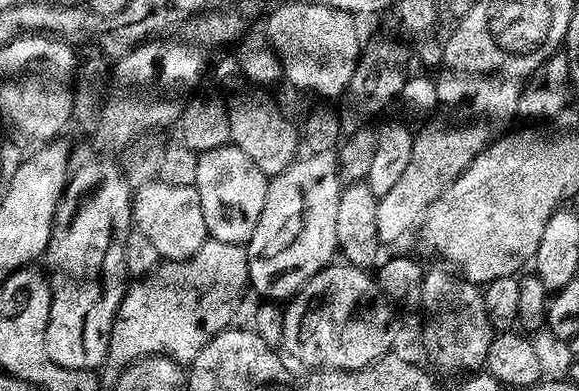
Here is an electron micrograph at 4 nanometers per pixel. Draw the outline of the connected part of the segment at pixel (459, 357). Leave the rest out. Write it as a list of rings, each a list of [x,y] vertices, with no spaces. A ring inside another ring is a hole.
[[[437,263],[434,269],[426,268],[425,276],[421,278],[420,308],[425,309],[425,330],[421,333],[421,341],[425,344],[430,363],[439,372],[453,373],[456,369],[477,371],[484,366],[495,330],[487,319],[483,292],[478,286],[461,276],[460,272]]]

